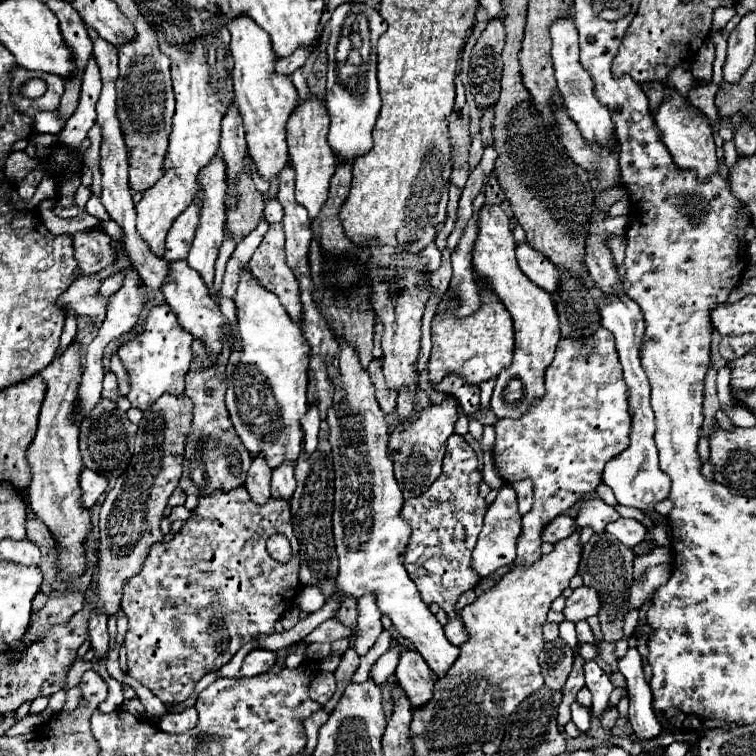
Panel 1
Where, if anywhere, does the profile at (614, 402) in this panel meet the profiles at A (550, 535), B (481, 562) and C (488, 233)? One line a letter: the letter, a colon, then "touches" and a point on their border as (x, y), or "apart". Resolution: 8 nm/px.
A: touches (548, 524)
B: touches (516, 540)
C: touches (543, 386)

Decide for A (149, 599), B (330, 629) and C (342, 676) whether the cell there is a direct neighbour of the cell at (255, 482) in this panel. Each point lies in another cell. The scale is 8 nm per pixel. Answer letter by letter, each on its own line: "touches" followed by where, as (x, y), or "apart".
A: touches (247, 491)
B: apart
C: apart

